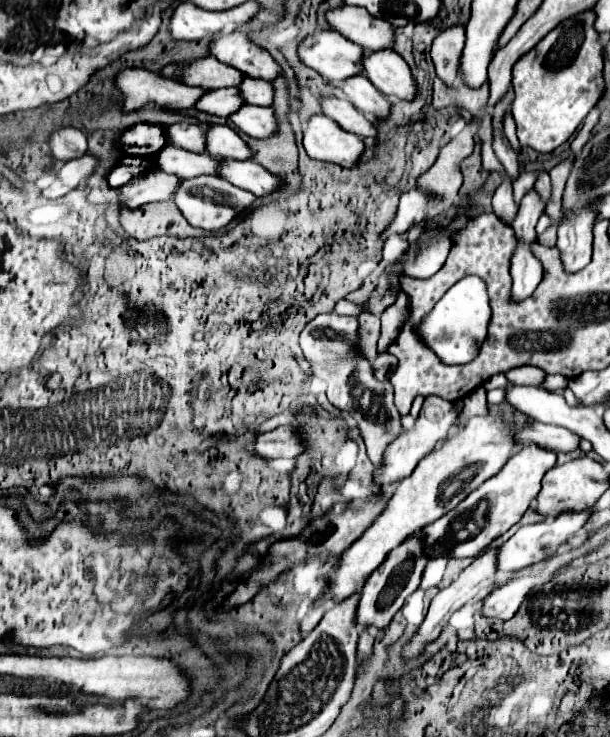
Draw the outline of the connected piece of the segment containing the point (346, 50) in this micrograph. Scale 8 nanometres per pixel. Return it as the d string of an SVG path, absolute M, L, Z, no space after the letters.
M333 29L309 33L299 43L297 55L303 65L317 71L333 85L363 71L359 67L363 49Z

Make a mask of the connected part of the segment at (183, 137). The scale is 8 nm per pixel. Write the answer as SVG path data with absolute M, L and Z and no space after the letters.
M175 123L175 125L163 125L163 133L167 137L167 143L177 145L185 151L201 153L203 147L203 131L207 125L193 125L193 123Z

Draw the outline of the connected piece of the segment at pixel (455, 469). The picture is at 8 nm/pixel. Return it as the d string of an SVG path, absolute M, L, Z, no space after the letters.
M491 405L491 415L471 419L459 435L451 435L437 451L433 449L415 471L399 481L393 497L387 503L387 509L375 519L375 523L335 561L331 571L325 575L323 595L329 595L333 603L349 599L361 591L367 577L385 561L385 557L399 547L411 533L423 529L427 523L433 523L457 503L461 503L475 487L491 479L507 463L513 449L513 431L517 425L527 421L527 417L515 411L511 405Z

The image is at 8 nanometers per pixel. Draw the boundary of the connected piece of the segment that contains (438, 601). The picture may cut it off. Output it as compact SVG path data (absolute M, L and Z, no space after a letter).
M487 549L487 551L481 553L469 567L465 567L465 569L459 573L459 577L457 577L449 587L441 589L441 591L435 595L435 599L431 601L431 607L429 607L429 613L427 613L425 621L419 625L419 629L417 629L417 633L411 637L411 641L407 641L407 643L403 645L401 657L403 657L405 661L411 661L411 659L421 657L421 653L425 651L425 647L427 647L429 643L433 643L433 641L441 635L443 627L449 623L449 617L451 617L455 611L459 611L467 601L471 601L481 589L491 587L493 583L495 583L495 549Z

